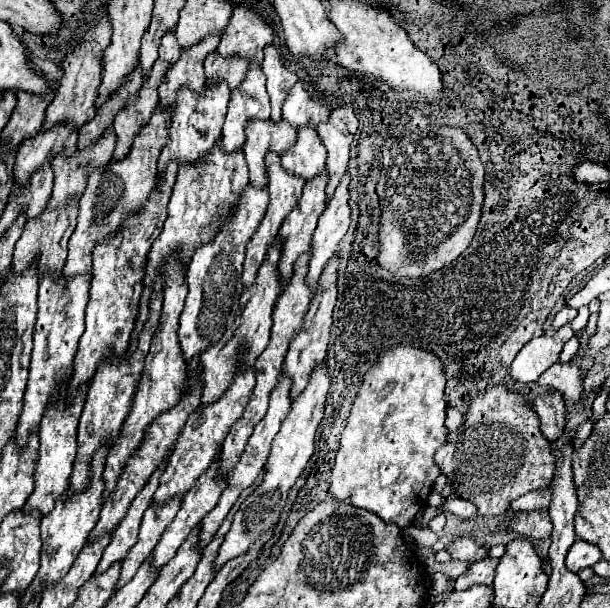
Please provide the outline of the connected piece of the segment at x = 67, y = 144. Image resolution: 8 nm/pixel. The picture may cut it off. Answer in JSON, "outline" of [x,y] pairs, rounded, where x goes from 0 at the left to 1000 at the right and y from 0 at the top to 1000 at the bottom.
{"outline":[[[90,207],[87,214],[67,214],[57,227],[44,227],[28,247],[21,289],[25,303],[41,306],[48,293],[70,276],[74,266],[84,266],[90,253],[123,253],[126,247],[126,214],[110,207]]]}

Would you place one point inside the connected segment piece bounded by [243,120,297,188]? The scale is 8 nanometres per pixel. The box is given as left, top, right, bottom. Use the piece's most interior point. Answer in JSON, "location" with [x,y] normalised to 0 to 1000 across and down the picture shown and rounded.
{"location":[430,225]}

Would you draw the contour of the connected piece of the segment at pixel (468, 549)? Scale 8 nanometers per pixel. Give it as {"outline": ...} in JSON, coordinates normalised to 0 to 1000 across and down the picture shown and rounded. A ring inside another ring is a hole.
{"outline":[[[749,885],[733,901],[733,908],[739,908],[743,921],[769,921],[769,924],[782,924],[798,914],[798,901],[785,891],[779,891],[775,885]]]}

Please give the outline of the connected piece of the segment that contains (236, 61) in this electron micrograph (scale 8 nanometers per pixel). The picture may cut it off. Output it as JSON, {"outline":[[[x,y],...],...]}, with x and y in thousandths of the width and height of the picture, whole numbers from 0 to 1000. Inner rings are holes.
{"outline":[[[346,86],[336,95],[336,128],[339,128],[339,141],[352,141],[362,132],[369,132],[375,138],[375,148],[385,148],[385,141],[392,141],[392,135],[398,135],[402,122],[405,122],[405,109],[408,102],[398,95],[362,95],[359,86]]]}

